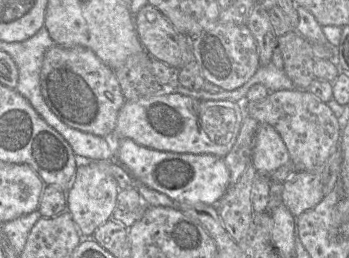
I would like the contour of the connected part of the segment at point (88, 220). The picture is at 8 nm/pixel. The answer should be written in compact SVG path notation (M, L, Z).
M80 161L76 173L66 191L67 211L70 212L83 238L92 238L95 231L112 218L117 207L117 194L120 188L109 173L96 161Z

